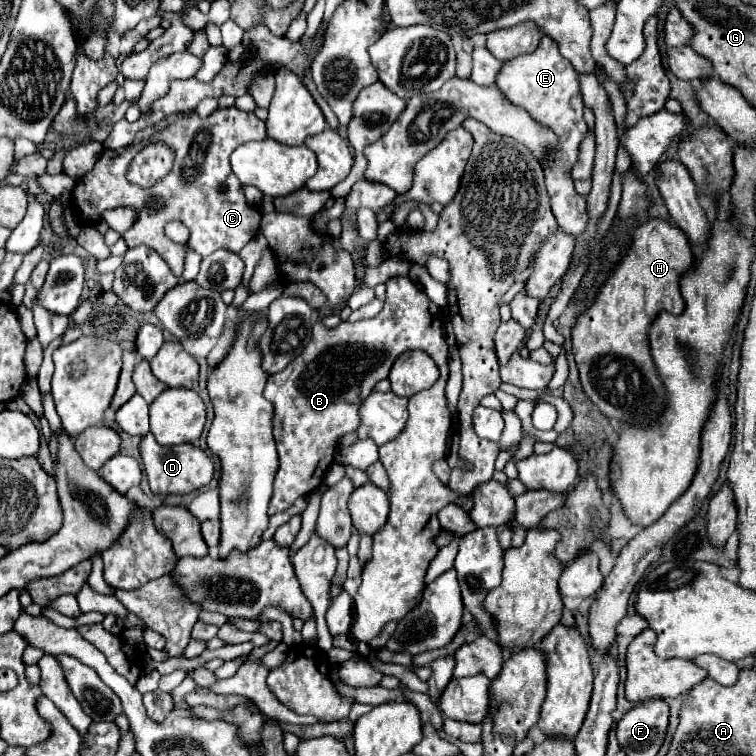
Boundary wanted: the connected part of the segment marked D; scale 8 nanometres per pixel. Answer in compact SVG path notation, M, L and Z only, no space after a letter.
M147 434L139 444L139 452L149 478L149 486L155 494L189 494L193 490L207 486L213 478L213 470L215 470L213 460L209 458L207 452L203 452L195 444L161 446L151 434Z

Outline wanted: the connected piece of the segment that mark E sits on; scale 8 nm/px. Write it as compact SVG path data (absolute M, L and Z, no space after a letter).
M541 38L539 48L529 56L517 56L503 64L495 80L497 88L515 104L525 108L537 122L549 126L557 136L559 144L555 152L545 162L545 184L551 196L551 208L559 222L559 228L577 238L587 230L589 214L587 214L587 198L577 194L573 188L571 168L579 154L579 144L587 132L587 124L583 118L583 94L579 86L579 74L575 72L573 64L565 60L557 52L557 42L551 38Z

